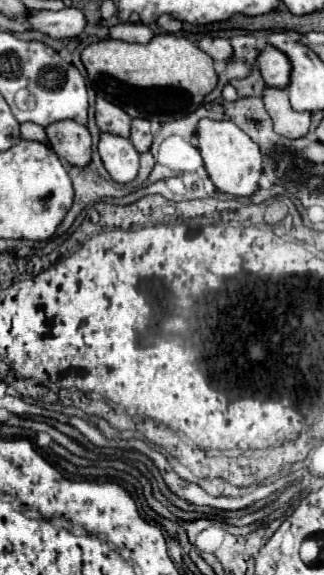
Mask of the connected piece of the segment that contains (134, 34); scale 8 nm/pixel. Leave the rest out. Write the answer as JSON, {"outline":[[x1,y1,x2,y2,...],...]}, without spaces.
{"outline":[[115,24,109,28,109,36,117,38,117,40,125,40,125,42,139,42,139,44,147,44,149,40,153,40,155,32,145,26,145,24]]}

